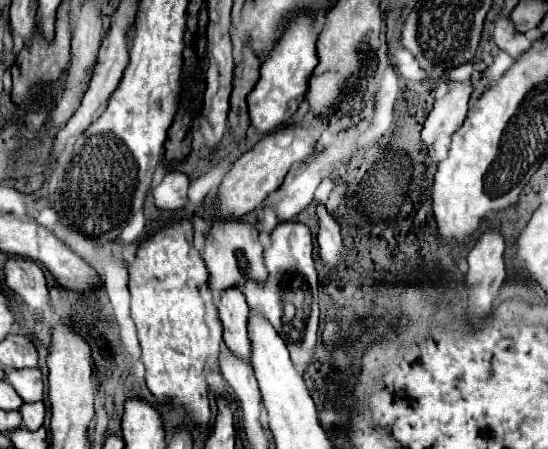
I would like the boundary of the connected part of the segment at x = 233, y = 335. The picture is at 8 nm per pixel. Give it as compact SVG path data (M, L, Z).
M229 288L221 292L219 298L219 318L223 322L223 340L227 348L237 354L241 360L249 362L251 358L251 340L249 340L249 308L245 296L239 288Z

